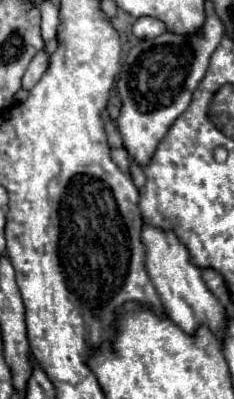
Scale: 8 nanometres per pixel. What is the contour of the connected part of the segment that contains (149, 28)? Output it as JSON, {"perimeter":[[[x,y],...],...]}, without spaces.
{"perimeter":[[[140,17],[140,19],[134,23],[132,31],[134,31],[134,35],[136,35],[140,41],[144,41],[144,39],[154,39],[156,35],[162,35],[162,33],[166,31],[166,27],[164,27],[158,19],[154,19],[154,17]]]}

